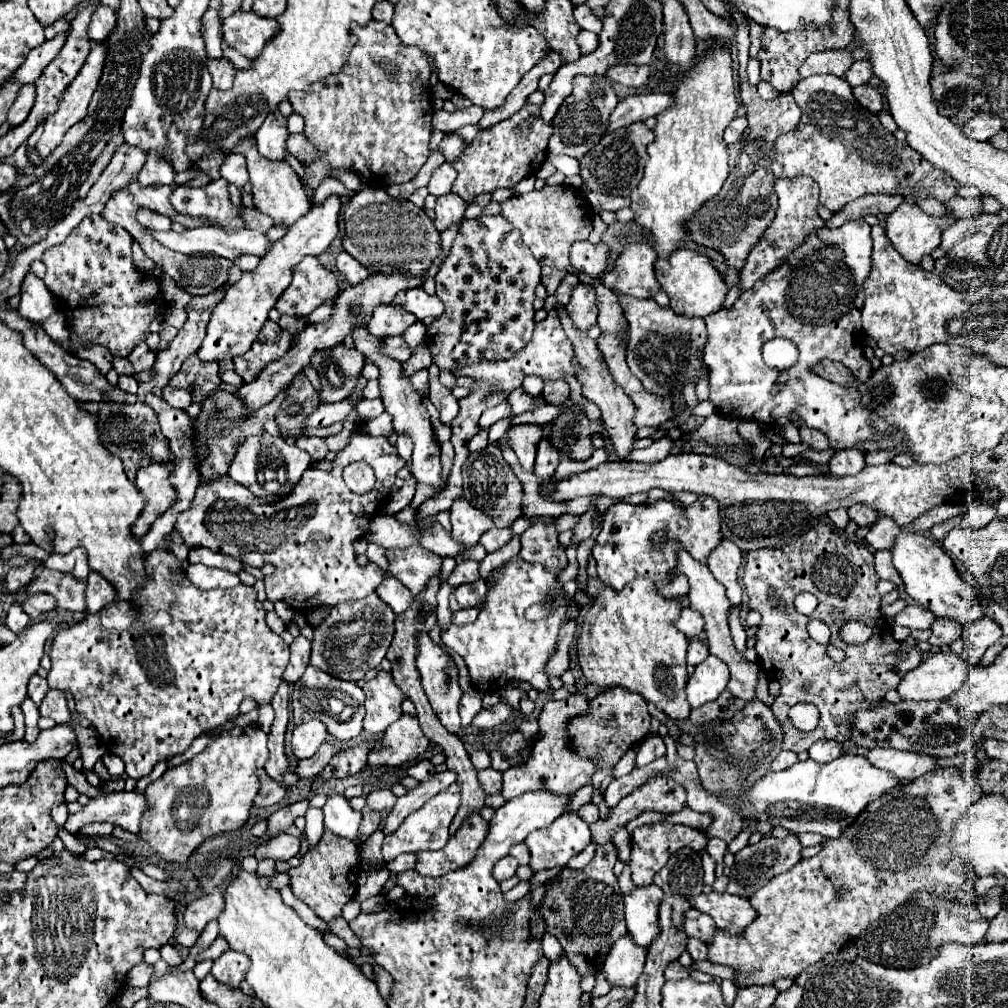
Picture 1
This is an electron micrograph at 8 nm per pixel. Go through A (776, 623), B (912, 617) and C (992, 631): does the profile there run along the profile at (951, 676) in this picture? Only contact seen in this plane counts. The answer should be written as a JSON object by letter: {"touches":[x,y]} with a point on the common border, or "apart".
{"A":{"touches":[906,673]},"B":"apart","C":{"touches":[965,660]}}

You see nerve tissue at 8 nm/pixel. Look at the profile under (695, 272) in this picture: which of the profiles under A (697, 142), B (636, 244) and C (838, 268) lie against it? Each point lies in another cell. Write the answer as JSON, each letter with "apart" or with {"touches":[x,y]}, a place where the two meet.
{"A":{"touches":[669,255]},"B":{"touches":[655,274]},"C":{"touches":[713,313]}}

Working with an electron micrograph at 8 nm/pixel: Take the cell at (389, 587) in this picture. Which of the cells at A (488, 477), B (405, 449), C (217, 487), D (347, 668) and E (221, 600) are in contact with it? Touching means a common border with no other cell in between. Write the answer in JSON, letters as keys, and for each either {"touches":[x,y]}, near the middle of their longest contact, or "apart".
{"A":"apart","B":"apart","C":{"touches":[381,582]},"D":{"touches":[385,603]},"E":"apart"}

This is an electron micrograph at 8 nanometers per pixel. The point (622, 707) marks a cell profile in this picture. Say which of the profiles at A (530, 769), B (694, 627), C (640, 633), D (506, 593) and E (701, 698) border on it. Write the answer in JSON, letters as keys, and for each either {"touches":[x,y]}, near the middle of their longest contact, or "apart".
{"A":{"touches":[573,739]},"B":"apart","C":{"touches":[628,689]},"D":"apart","E":"apart"}

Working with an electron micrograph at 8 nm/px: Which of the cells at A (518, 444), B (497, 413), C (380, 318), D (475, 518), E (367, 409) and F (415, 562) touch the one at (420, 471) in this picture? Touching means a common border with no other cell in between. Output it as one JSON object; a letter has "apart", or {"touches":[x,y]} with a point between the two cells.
{"A":"apart","B":"apart","C":{"touches":[371,333]},"D":"apart","E":{"touches":[382,403]},"F":"apart"}

